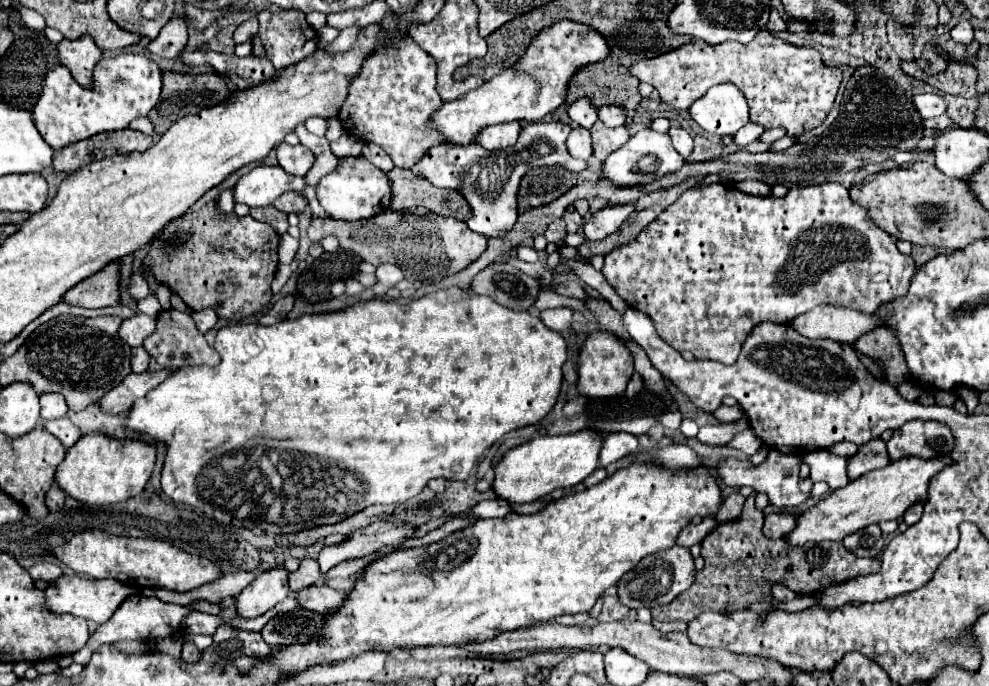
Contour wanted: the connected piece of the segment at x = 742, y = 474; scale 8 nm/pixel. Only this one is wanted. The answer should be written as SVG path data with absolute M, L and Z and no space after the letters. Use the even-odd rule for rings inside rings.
M770 450L768 458L754 466L748 460L738 460L738 458L722 458L716 466L716 474L722 480L722 484L732 486L732 488L740 488L740 486L752 486L756 492L766 492L770 498L770 504L778 506L778 508L792 508L802 504L807 494L804 494L798 488L798 470L800 470L802 458L800 456L784 456L782 452Z

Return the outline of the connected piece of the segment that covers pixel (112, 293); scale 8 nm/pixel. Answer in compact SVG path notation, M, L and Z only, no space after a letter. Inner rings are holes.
M112 260L96 276L88 276L70 288L64 296L66 304L80 308L106 308L120 304L120 260Z

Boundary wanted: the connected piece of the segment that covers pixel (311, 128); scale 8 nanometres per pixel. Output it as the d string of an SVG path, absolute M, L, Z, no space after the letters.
M318 116L308 118L308 120L306 120L306 128L308 128L308 132L312 132L312 134L316 134L316 136L324 136L324 134L326 134L326 128L328 128L328 120L318 118Z

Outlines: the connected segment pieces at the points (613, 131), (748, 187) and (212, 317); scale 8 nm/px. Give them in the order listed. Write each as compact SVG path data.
M600 120L590 128L590 134L592 134L592 150L594 150L594 156L598 160L606 160L610 152L624 146L628 142L628 138L630 138L626 126L608 128Z
M744 180L744 182L736 182L736 188L744 194L754 194L754 196L768 196L770 194L770 186L758 180Z
M206 308L206 310L198 310L198 312L192 312L192 318L194 318L194 322L196 322L196 328L198 328L202 334L208 332L208 330L212 330L214 324L218 322L216 312L210 310L210 308Z

